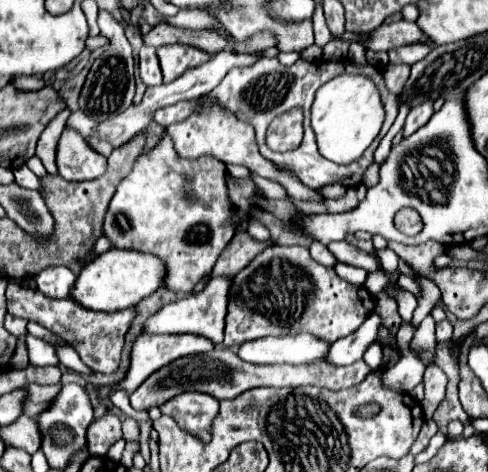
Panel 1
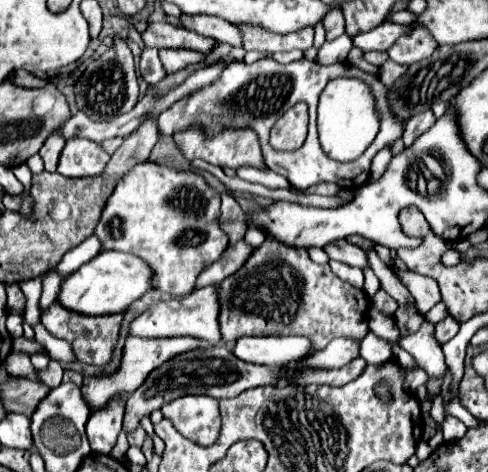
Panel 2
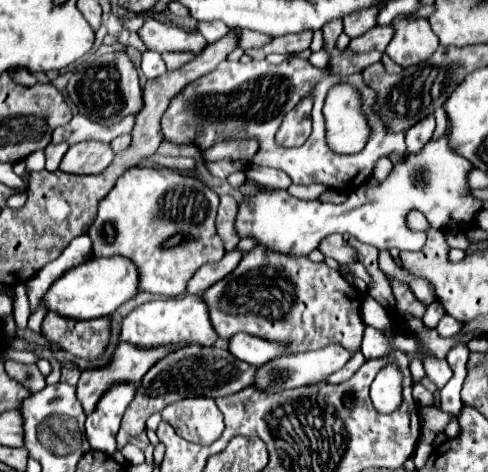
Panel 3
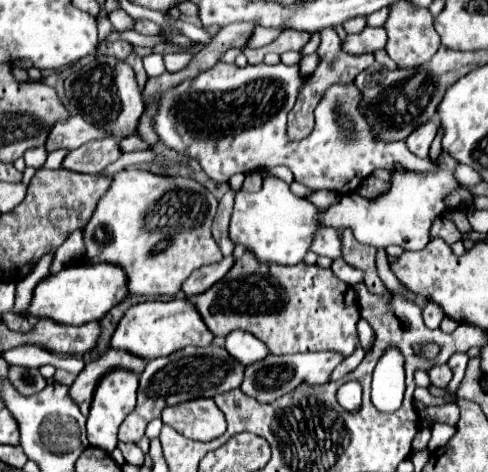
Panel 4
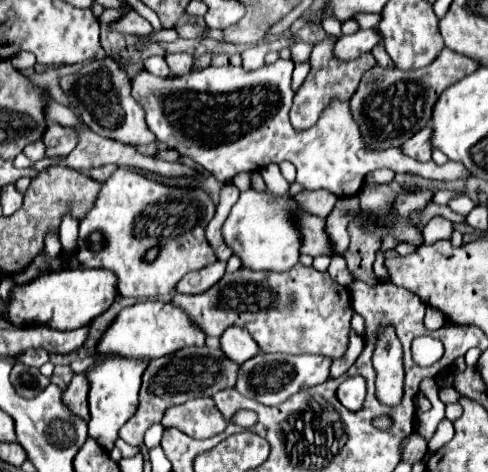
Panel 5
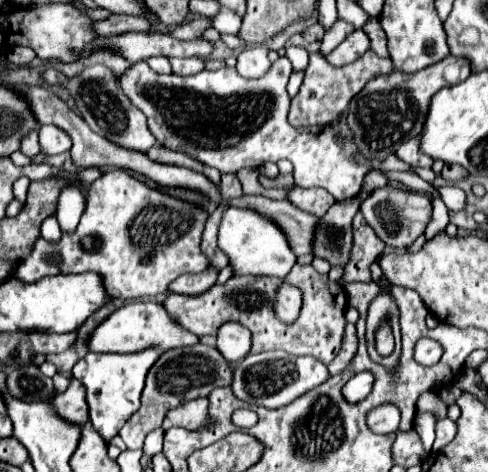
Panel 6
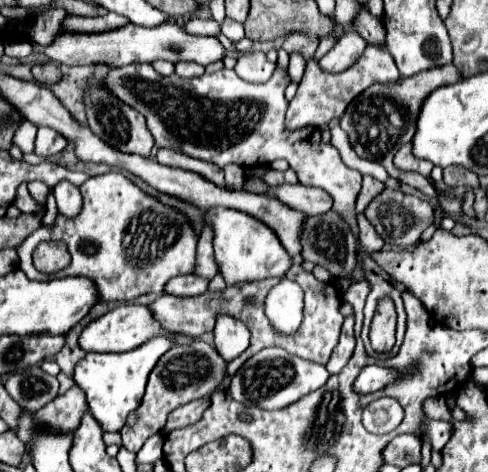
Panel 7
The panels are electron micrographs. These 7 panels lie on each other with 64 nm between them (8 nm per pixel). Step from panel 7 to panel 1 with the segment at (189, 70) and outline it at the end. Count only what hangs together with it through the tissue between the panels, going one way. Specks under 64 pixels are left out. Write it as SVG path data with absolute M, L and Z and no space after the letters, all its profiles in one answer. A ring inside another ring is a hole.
M170 44L156 50L156 56L160 60L160 68L164 74L164 82L172 82L178 76L182 76L186 70L204 64L210 54L206 54L200 48L184 46L184 44Z

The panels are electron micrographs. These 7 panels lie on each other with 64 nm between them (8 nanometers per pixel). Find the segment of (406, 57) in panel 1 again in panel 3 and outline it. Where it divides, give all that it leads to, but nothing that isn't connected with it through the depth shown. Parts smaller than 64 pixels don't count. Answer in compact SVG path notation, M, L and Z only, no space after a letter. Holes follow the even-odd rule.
M396 16L392 26L396 34L386 48L386 54L400 66L408 68L420 64L432 56L438 48L438 38L428 26L428 20L412 20L408 16Z

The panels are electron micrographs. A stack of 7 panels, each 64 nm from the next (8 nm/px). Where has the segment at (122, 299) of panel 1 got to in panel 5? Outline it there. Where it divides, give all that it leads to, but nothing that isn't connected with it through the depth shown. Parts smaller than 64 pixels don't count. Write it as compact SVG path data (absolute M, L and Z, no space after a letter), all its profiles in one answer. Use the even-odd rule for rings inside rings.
M64 268L64 270L52 272L52 274L40 276L30 284L16 286L10 296L6 318L14 326L42 326L44 324L44 326L50 326L56 330L74 330L74 328L88 326L96 316L106 312L116 298L118 298L118 292L116 292L116 274L114 272L108 272L104 268Z

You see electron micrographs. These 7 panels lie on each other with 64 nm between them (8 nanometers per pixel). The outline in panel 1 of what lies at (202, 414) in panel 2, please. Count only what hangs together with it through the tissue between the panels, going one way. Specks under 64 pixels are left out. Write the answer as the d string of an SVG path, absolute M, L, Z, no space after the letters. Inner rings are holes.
M186 392L164 402L160 412L176 418L180 428L196 434L206 442L210 438L210 424L218 414L218 400L202 392Z

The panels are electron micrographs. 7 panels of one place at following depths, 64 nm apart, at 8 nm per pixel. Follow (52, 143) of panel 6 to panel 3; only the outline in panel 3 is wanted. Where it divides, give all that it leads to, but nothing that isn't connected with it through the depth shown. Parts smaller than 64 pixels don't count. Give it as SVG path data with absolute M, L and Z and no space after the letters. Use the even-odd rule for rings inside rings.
M76 114L66 126L60 126L52 134L52 142L68 142L68 144L78 144L84 140L98 140L98 142L110 142L120 134L130 134L134 128L136 116L126 116L118 124L112 126L102 126L92 120L88 120L82 114Z

